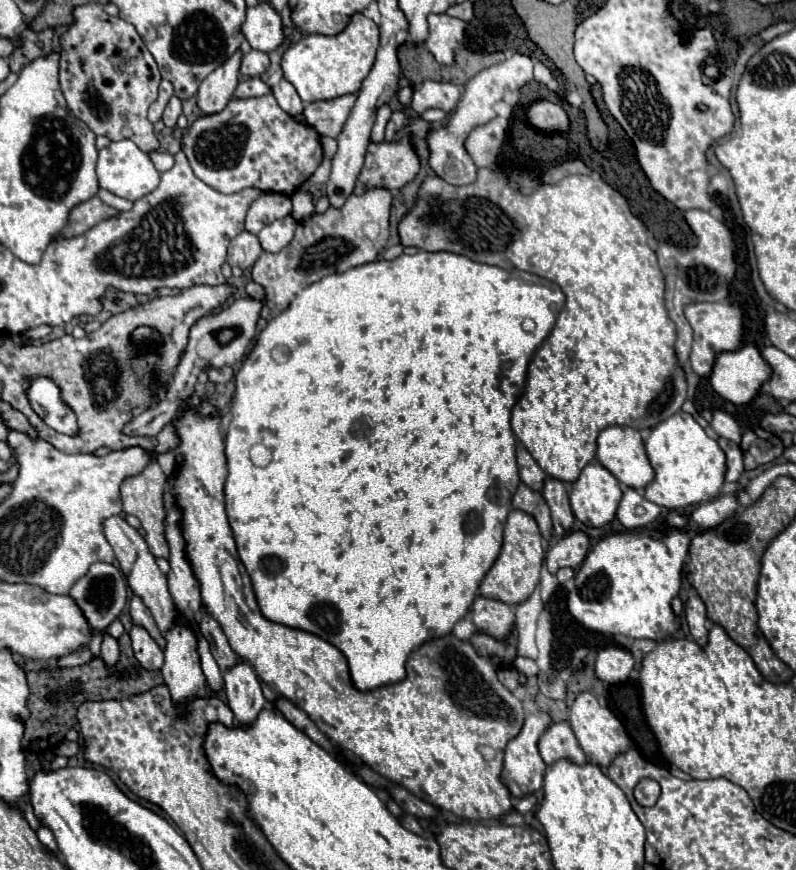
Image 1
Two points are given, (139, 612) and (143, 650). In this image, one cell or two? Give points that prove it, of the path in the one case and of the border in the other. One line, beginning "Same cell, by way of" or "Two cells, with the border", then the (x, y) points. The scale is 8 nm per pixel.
Two cells, with the border (134, 624), (145, 628), (160, 645), (160, 648), (164, 649)

